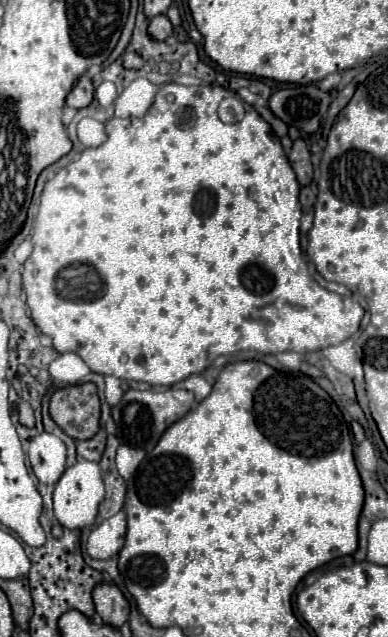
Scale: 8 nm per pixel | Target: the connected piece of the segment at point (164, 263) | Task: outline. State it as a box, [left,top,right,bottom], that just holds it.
[23,84,363,386]

